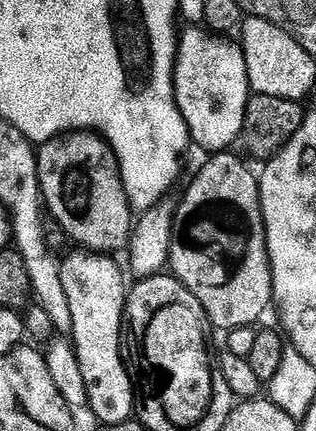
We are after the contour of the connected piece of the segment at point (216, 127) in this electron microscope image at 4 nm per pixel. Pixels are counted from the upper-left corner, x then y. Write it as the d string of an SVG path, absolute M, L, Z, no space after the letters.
M203 27L178 34L175 102L187 124L188 138L194 144L196 141L211 155L230 150L243 130L247 101L251 96L242 44L235 42L234 45L226 36L216 35Z

